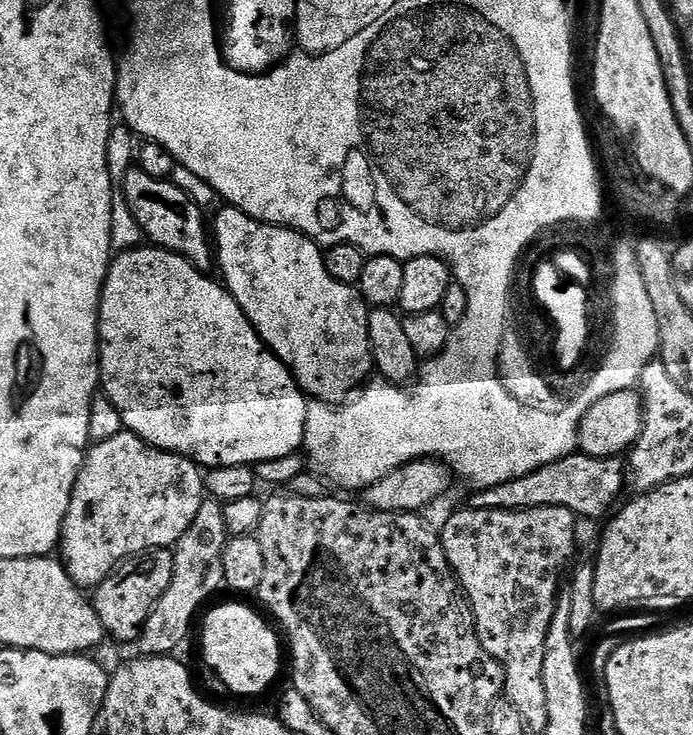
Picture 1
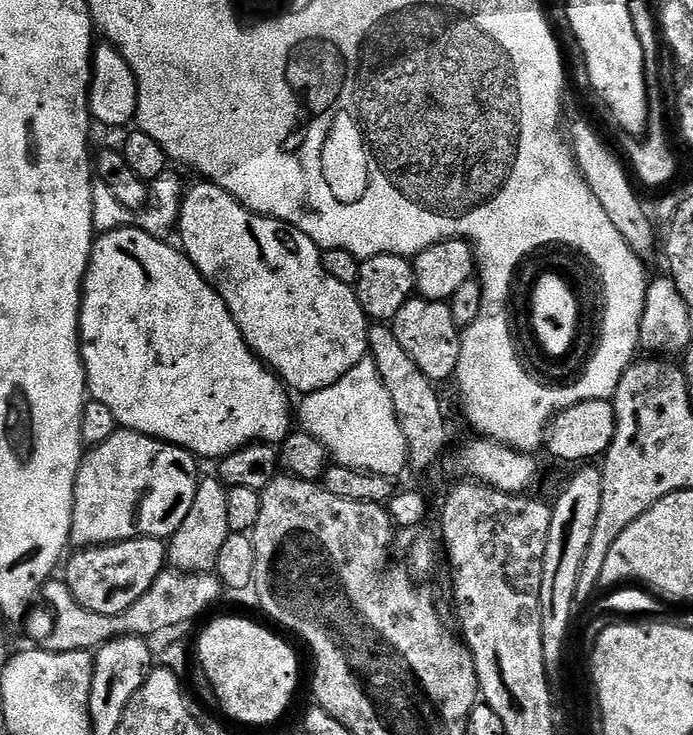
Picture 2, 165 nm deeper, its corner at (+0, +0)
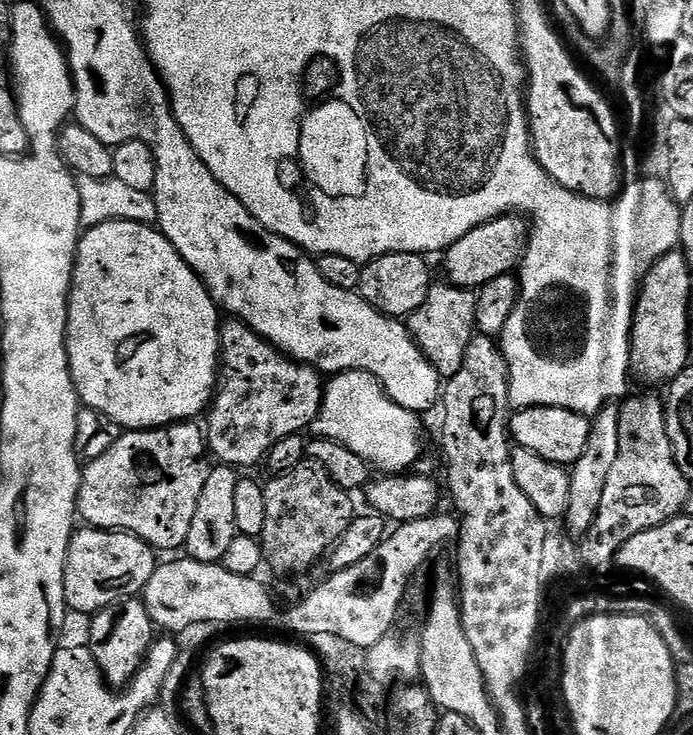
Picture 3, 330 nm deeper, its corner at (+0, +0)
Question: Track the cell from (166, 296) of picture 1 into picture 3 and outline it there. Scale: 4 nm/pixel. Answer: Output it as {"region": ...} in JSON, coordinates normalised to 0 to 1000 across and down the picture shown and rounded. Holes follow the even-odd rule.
{"region":[[[166,299],[147,302],[141,307],[126,312],[115,322],[115,333],[110,336],[110,361],[104,369],[104,393],[98,396],[98,448],[92,469],[98,478],[98,502],[110,527],[110,537],[115,540],[120,554],[134,555],[179,585],[212,585],[216,582],[241,582],[245,577],[277,574],[283,565],[293,562],[306,547],[312,531],[312,514],[317,503],[317,442],[319,420],[309,412],[297,389],[283,376],[266,352],[251,340],[248,331],[221,306],[201,305]]]}

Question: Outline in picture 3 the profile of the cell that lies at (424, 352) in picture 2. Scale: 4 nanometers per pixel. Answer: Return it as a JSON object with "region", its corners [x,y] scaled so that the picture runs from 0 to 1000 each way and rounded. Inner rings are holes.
{"region":[[[626,384],[618,390],[615,408],[586,435],[589,453],[612,486],[638,514],[661,509],[672,471],[678,471],[687,445],[687,397],[645,384]]]}

